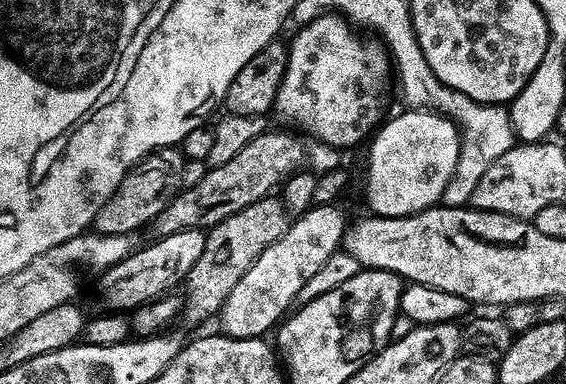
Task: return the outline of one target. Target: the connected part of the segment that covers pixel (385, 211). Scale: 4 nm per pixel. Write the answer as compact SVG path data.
M404 112L401 118L393 122L385 121L370 142L372 159L368 162L368 202L372 205L371 213L382 218L402 218L435 207L458 168L460 144L460 131L441 114Z

